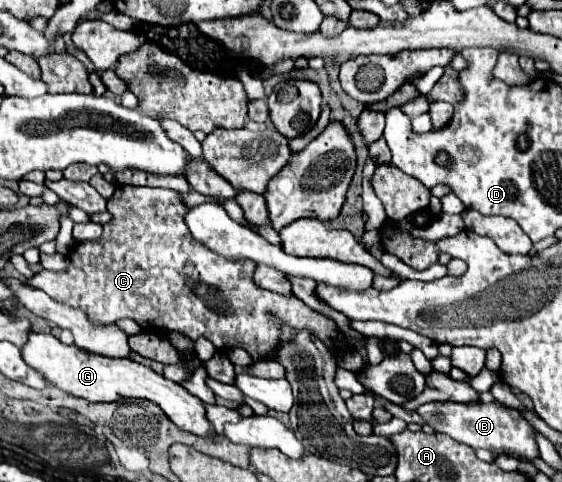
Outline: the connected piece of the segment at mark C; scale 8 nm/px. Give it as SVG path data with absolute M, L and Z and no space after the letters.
M133 185L117 187L113 197L107 201L107 211L113 219L103 225L103 235L99 237L99 241L93 239L75 243L71 247L69 265L65 271L43 269L33 279L27 279L27 283L45 291L55 301L63 301L75 309L83 309L97 323L115 323L123 317L129 317L137 321L145 331L175 331L189 337L191 341L207 337L217 351L241 347L253 357L253 361L275 359L281 323L289 323L295 331L311 329L333 353L343 349L343 333L329 317L313 311L297 297L277 295L273 291L257 287L253 283L253 271L257 265L251 259L231 261L197 243L183 223L181 213L187 213L187 207L179 201L177 191Z

